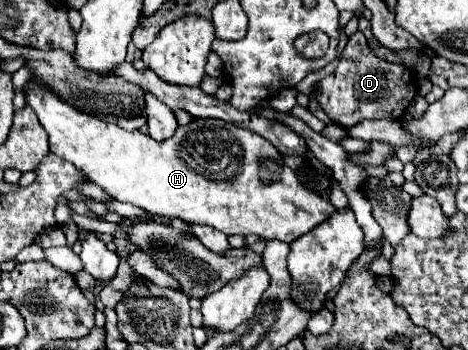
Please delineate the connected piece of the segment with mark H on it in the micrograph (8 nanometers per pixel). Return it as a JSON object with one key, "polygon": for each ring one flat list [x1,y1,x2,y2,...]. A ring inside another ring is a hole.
{"polygon":[[29,80,23,86,23,94,25,104,35,110,41,126,49,134,49,150,55,156,71,162,87,182,97,184,119,202,139,206,151,214,165,218,181,218,185,222,209,224,227,236,257,234,263,240,277,238,287,244,311,232,311,228,325,222,329,216,333,216,333,212,337,212,337,208,325,196,305,188,297,180,295,170,285,166,283,156,277,152,277,148,273,148,273,144,269,144,259,134,239,128,235,124,217,118,197,118,191,120,187,126,179,126,173,138,157,142,147,134,141,134,139,130,127,132,117,124,99,120,73,108,71,104,61,100,57,92,41,82]]}

